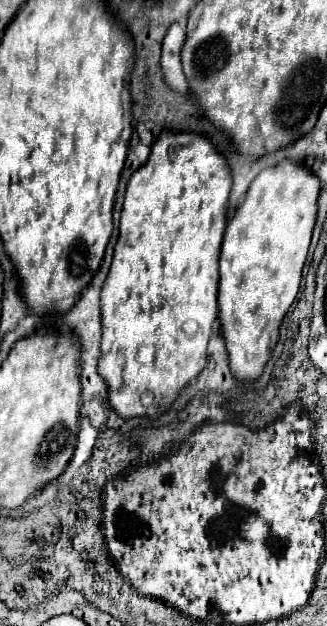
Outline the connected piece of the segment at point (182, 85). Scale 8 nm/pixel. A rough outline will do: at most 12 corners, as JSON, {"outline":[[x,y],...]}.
{"outline":[[172,24],[162,44],[160,64],[166,84],[188,92],[180,64],[186,30]]}

